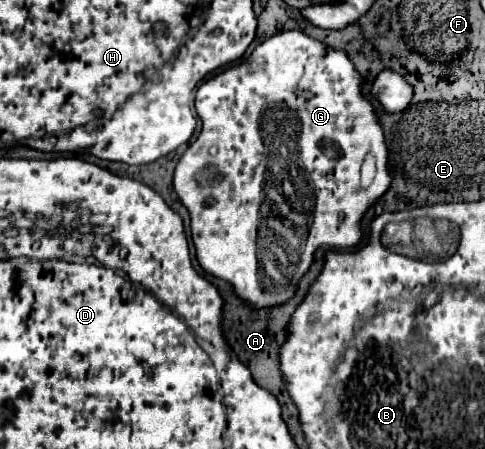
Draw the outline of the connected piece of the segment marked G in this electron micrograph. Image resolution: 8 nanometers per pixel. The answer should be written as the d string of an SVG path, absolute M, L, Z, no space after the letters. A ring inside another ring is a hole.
M290 30L290 32L280 32L280 34L264 40L262 44L258 44L254 48L254 52L248 58L244 58L242 62L236 62L236 64L228 66L226 70L214 74L212 78L206 80L206 84L202 84L198 88L196 112L202 118L202 132L196 138L196 142L190 144L190 148L180 156L176 170L174 170L172 186L174 186L180 202L190 212L192 240L196 246L198 264L202 266L202 270L206 274L212 274L216 278L226 280L228 284L232 284L236 296L240 300L244 300L252 310L262 310L262 308L272 310L272 308L280 306L284 300L294 298L296 286L298 286L300 278L304 276L304 272L308 270L308 266L312 264L314 252L318 248L342 250L342 248L352 248L352 246L360 244L360 240L362 240L360 220L362 220L364 212L370 208L370 204L374 204L380 196L386 194L386 188L390 188L392 176L388 170L388 146L384 142L384 130L382 130L382 124L378 122L376 108L372 106L372 102L362 92L362 84L364 84L364 76L358 74L358 70L354 68L352 60L348 58L348 54L344 50L334 50L334 48L306 36L304 32ZM368 152L372 152L376 156L376 168L378 170L376 170L374 182L368 188L362 188L360 186L360 166L362 166L364 156ZM286 164L288 164L288 168L298 168L298 170L302 168L302 172L286 172ZM200 166L214 166L214 170L220 172L224 178L216 186L200 186L196 182Z

